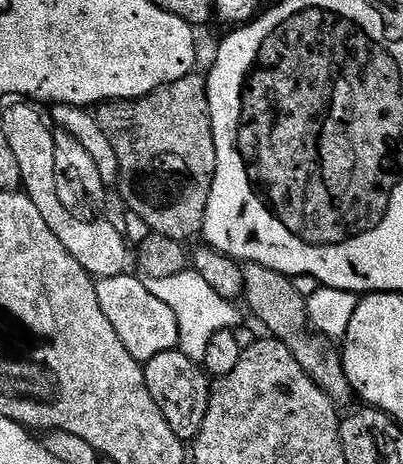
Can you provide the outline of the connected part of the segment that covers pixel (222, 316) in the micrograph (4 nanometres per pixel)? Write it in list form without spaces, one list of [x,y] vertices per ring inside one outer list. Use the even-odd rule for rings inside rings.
[[[187,270],[176,274],[176,278],[148,278],[141,277],[144,286],[160,298],[160,302],[165,302],[172,306],[176,314],[176,326],[178,327],[177,351],[182,352],[188,358],[201,362],[204,358],[204,350],[208,350],[208,342],[212,342],[212,334],[217,332],[228,332],[237,329],[238,324],[238,304],[220,298],[204,278],[193,270]]]

